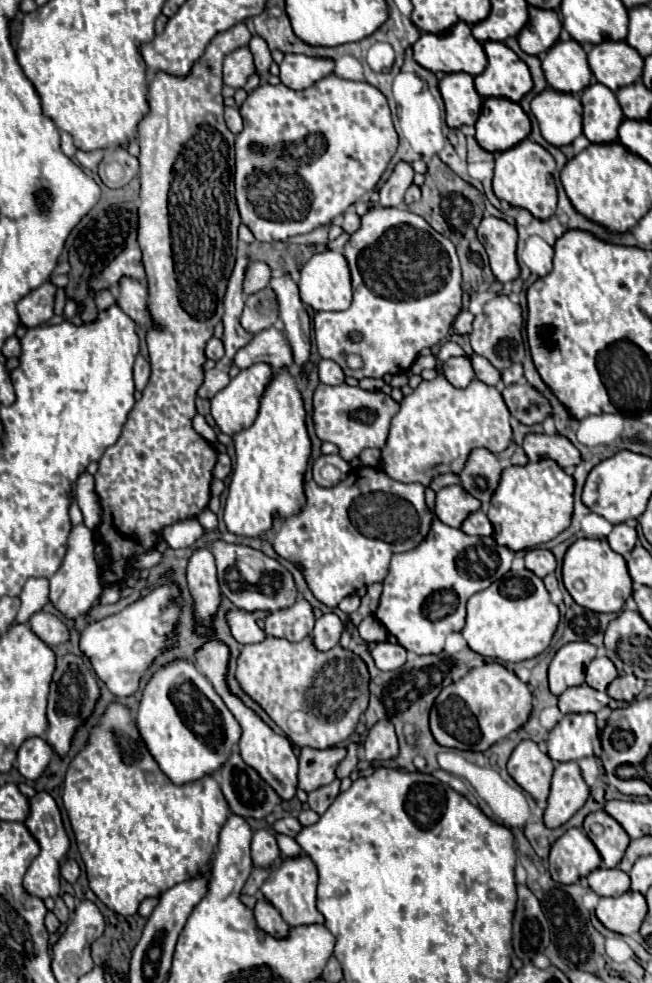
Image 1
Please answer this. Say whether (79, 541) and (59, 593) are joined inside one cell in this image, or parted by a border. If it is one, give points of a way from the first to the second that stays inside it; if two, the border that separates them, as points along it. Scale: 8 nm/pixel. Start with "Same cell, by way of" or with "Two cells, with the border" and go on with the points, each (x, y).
Same cell, by way of (74, 564)

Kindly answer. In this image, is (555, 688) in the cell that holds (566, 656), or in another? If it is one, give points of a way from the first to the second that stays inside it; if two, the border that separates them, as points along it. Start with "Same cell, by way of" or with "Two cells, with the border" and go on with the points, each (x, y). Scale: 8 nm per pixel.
Same cell, by way of (564, 670), (559, 677)

